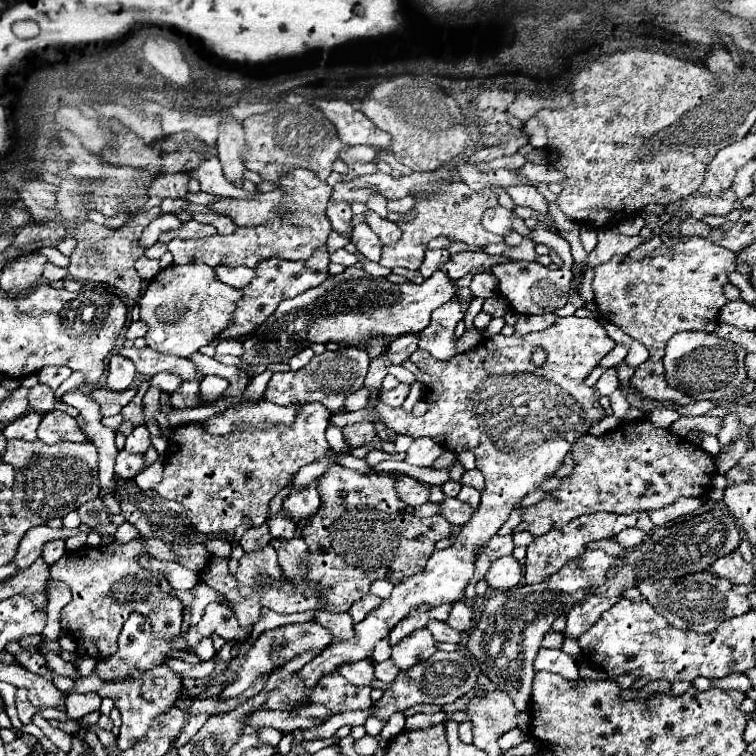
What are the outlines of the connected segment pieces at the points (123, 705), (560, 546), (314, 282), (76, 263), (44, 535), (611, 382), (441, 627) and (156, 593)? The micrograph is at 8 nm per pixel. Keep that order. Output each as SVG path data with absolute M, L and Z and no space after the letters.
M157 665L155 669L149 671L135 671L131 673L131 677L127 681L121 683L107 683L101 681L95 673L91 673L89 677L81 677L77 679L77 687L75 693L99 693L99 697L111 697L115 701L115 707L121 711L123 715L123 725L117 737L117 745L119 749L129 749L131 745L135 745L149 729L151 719L155 719L159 713L163 713L163 709L169 709L171 705L175 705L177 701L177 693L183 689L183 681L177 673L169 671L167 665Z
M595 513L595 515L583 515L577 517L575 521L571 521L567 527L563 529L551 529L545 535L533 535L531 545L527 547L527 557L525 557L525 583L539 583L539 581L547 581L551 575L555 575L563 565L567 565L569 561L579 561L581 553L587 551L587 545L591 541L599 541L605 537L615 537L617 533L621 533L625 527L635 525L637 523L637 513L631 515L611 515L611 513Z
M319 247L311 259L307 261L285 261L285 259L267 259L261 261L255 271L257 277L245 287L241 289L243 297L235 309L233 315L233 323L223 331L223 337L239 337L239 335L249 335L253 329L257 329L275 309L283 299L289 297L297 297L299 293L317 287L329 273L327 273L327 265L329 265L329 253L327 247Z
M151 207L145 213L137 215L131 223L127 223L119 229L109 229L109 227L91 223L91 221L77 223L69 231L69 235L79 241L79 245L75 247L75 251L71 255L71 265L69 265L71 277L77 281L81 279L81 281L95 281L95 283L111 285L121 295L125 295L129 301L137 301L141 297L143 283L147 283L143 277L139 277L139 273L135 269L135 261L145 253L145 249L139 245L139 235L159 215L161 215L161 209Z
M39 525L39 527L33 527L25 533L25 537L21 539L19 543L19 549L17 549L17 555L13 559L15 565L19 565L19 569L25 569L29 565L33 565L39 555L41 555L41 549L47 541L55 541L55 539L69 539L69 537L75 537L79 535L81 529L67 529L67 527L59 527L59 529L51 529L49 525Z
M605 371L601 377L599 377L599 381L597 381L597 385L595 385L595 389L599 391L599 395L603 395L603 397L609 397L615 389L619 387L619 379L617 379L617 371Z
M431 621L427 625L427 629L433 633L433 637L437 641L449 641L449 643L461 643L463 639L463 633L457 631L457 629L451 629L447 623L441 623L441 621Z
M141 539L129 543L109 543L101 547L81 547L79 551L65 553L49 569L49 585L67 583L73 599L61 609L61 625L73 635L79 657L105 659L115 655L117 635L135 611L151 619L153 635L161 639L173 639L181 631L183 603L173 593L163 593L159 583L165 581L165 573L149 571L139 565L139 555L149 555Z

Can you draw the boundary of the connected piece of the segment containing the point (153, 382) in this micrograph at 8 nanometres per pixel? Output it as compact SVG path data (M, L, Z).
M157 373L155 377L149 379L149 385L151 385L151 387L159 387L161 391L173 393L173 391L181 385L181 379L175 377L173 373Z

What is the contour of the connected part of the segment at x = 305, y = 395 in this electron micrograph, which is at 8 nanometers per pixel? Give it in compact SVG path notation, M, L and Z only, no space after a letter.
M345 347L339 351L325 351L323 355L313 355L313 359L299 371L273 373L271 381L267 383L263 399L275 405L283 405L283 407L315 401L327 407L331 413L337 413L345 409L345 399L363 387L367 367L369 367L369 355L363 349Z

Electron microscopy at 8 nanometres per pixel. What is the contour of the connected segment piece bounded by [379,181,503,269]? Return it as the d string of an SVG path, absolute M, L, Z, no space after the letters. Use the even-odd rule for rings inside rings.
M455 181L455 183L449 183L441 189L437 189L433 197L419 197L413 207L417 211L417 217L411 221L399 221L403 235L397 241L397 245L383 247L379 265L387 267L387 269L393 269L393 267L419 269L423 263L423 253L427 249L427 243L435 237L451 237L451 239L463 241L467 245L479 245L479 247L489 245L489 243L503 243L503 237L489 233L481 225L483 213L495 205L499 205L497 193L493 193L493 191L477 193L477 191L469 189L467 185L463 185L461 181Z

